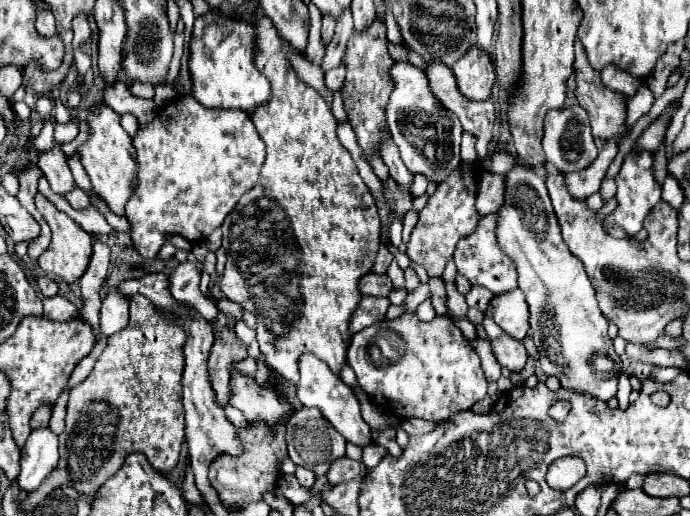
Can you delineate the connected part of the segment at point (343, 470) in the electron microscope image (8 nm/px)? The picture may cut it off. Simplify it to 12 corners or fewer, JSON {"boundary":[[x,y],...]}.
{"boundary":[[340,457],[328,469],[330,485],[364,479],[362,461]]}

